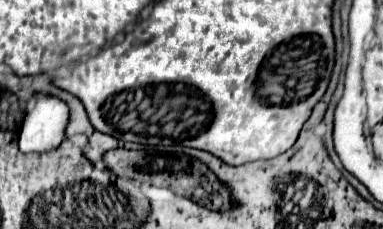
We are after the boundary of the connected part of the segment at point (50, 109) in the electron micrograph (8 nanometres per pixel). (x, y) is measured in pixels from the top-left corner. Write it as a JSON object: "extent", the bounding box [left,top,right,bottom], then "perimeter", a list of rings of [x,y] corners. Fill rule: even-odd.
{"extent":[20,93,70,153],"perimeter":[[[34,93],[34,107],[26,111],[20,127],[20,151],[44,153],[58,149],[66,139],[66,127],[70,121],[68,103],[60,97]]]}

